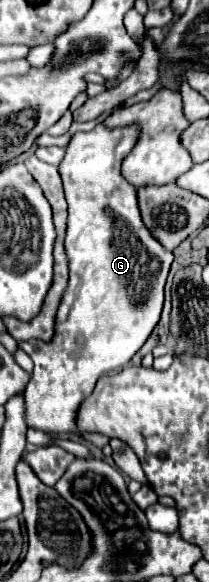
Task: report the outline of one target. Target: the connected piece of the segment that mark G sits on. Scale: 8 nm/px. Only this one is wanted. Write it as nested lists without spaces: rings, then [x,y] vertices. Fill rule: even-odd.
[[[98,125],[88,133],[76,133],[68,147],[66,157],[60,163],[60,175],[64,183],[64,193],[68,201],[68,233],[66,233],[66,253],[70,259],[70,281],[68,289],[62,297],[56,331],[52,341],[44,343],[38,339],[20,343],[32,361],[34,373],[26,387],[26,423],[28,427],[48,431],[48,433],[78,433],[84,441],[104,447],[110,437],[100,433],[80,433],[76,427],[76,415],[80,403],[92,393],[96,381],[122,365],[126,365],[136,351],[146,343],[152,329],[160,321],[162,303],[164,303],[164,283],[170,271],[170,263],[174,255],[166,251],[144,227],[136,187],[122,177],[122,161],[132,151],[140,137],[138,125],[126,127],[104,127]]]

